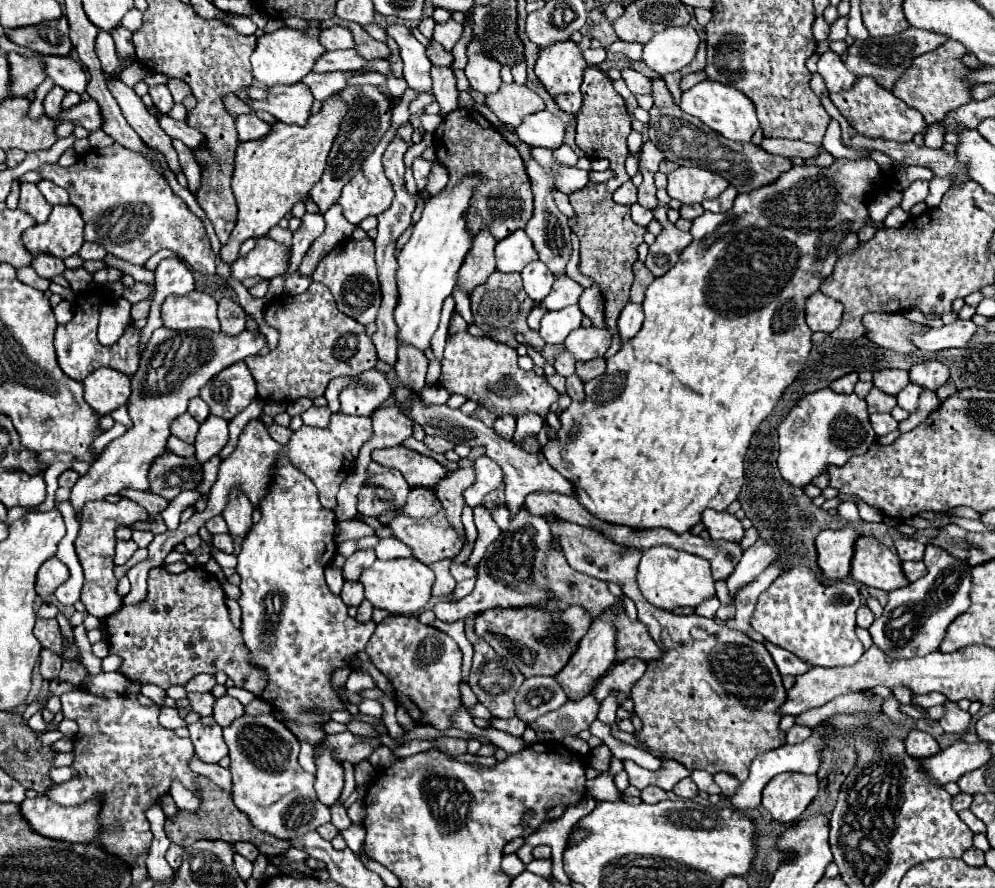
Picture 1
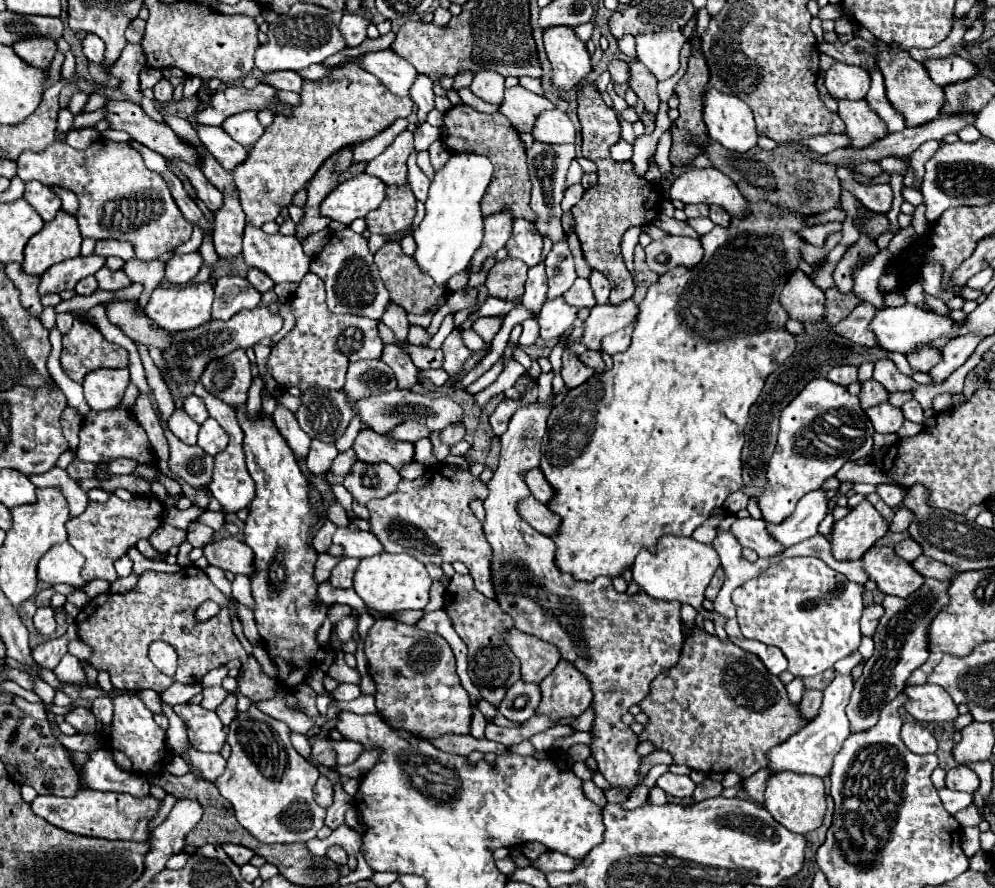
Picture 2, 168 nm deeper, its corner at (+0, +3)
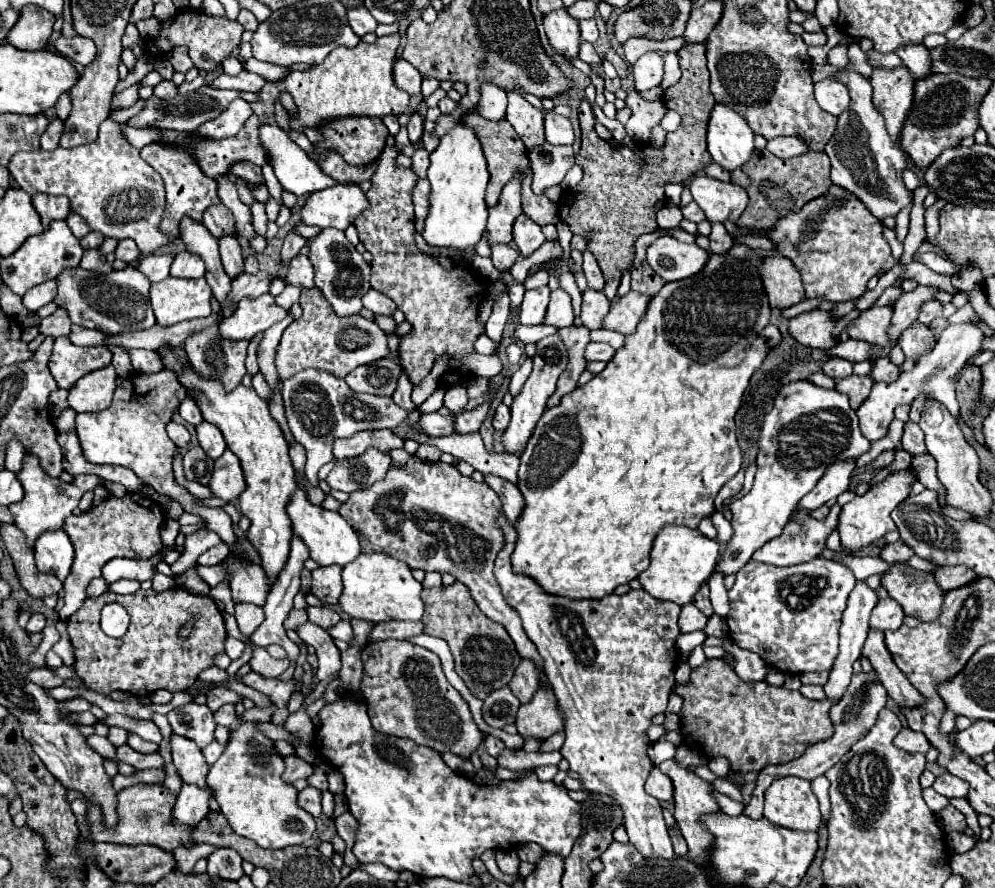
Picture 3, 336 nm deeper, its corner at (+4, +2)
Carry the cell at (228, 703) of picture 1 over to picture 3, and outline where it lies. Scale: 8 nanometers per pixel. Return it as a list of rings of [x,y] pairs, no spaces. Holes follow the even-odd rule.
[[[224,704],[214,712],[214,720],[222,726],[232,728],[236,724],[236,714],[234,714],[234,704]]]

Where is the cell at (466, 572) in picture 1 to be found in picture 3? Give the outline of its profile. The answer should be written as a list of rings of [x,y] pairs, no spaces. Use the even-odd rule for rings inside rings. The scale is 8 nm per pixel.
[[[452,584],[442,588],[424,588],[422,600],[426,604],[426,612],[422,616],[424,634],[442,638],[448,642],[450,652],[454,656],[454,670],[464,680],[468,690],[484,700],[492,690],[504,688],[514,676],[516,666],[520,664],[520,656],[514,648],[512,638],[504,630],[502,624],[492,622],[468,596],[468,588],[464,584]]]

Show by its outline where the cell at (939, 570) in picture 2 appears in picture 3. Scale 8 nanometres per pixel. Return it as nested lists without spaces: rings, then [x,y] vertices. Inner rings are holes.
[[[942,566],[934,576],[936,576],[936,582],[946,592],[968,586],[974,580],[978,580],[978,574],[974,570],[970,570],[970,568],[966,568],[966,566]]]

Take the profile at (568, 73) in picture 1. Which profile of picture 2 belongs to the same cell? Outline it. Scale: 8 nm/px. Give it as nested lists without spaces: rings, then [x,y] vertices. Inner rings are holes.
[[[550,27],[544,31],[544,49],[552,65],[552,85],[562,91],[576,87],[590,71],[590,53],[570,27]]]

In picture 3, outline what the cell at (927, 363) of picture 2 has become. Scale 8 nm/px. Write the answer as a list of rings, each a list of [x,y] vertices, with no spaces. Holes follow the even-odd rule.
[[[914,320],[914,324],[910,324],[910,328],[906,328],[898,340],[898,344],[902,346],[906,358],[920,358],[920,354],[926,354],[934,348],[936,338],[932,336],[930,328],[918,320]]]

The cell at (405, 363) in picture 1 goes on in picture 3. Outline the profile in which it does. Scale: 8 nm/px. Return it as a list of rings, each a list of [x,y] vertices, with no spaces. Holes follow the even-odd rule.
[[[372,288],[362,296],[362,306],[374,314],[386,314],[386,316],[390,316],[392,310],[396,308],[396,304],[388,296],[384,296],[382,292],[372,290]]]

